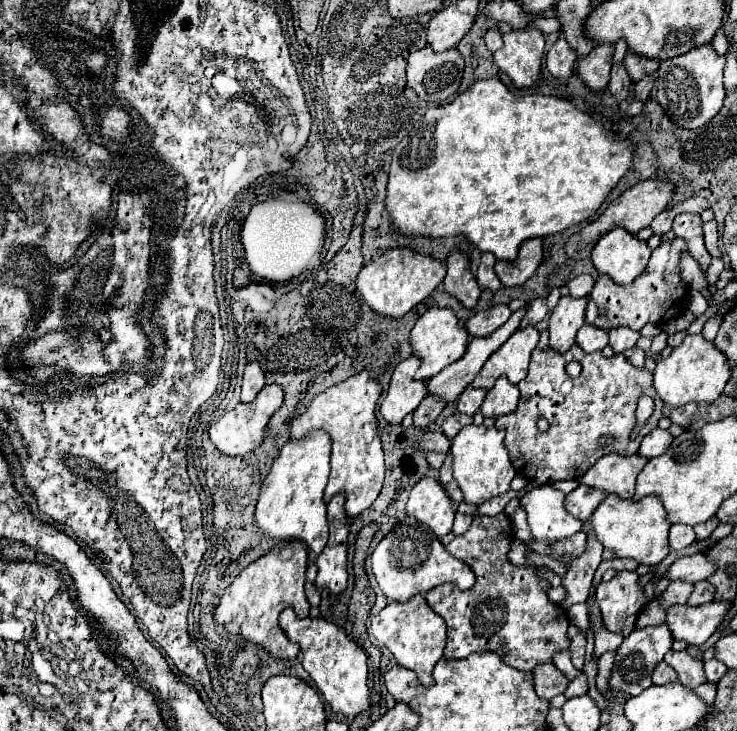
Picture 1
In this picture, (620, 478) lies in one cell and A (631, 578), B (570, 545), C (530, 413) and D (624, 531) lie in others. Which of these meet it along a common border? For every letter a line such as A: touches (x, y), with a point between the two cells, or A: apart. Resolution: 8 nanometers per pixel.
A: apart
B: apart
C: touches (607, 454)
D: touches (619, 496)

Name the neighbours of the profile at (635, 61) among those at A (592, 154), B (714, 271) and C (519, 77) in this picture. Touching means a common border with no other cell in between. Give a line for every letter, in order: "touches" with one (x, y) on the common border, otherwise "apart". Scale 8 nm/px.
A: apart
B: apart
C: apart

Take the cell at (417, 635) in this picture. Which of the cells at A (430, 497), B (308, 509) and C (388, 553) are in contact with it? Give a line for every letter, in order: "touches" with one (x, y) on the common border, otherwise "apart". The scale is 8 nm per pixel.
A: apart
B: apart
C: touches (405, 600)

